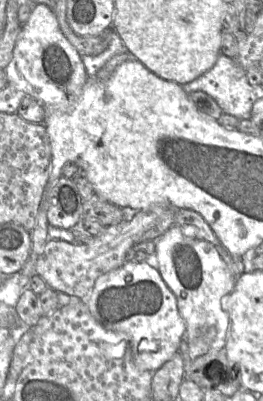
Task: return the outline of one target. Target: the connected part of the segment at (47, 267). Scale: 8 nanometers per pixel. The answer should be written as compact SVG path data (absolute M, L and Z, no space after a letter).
M154 206L146 210L136 211L131 208L121 208L123 221L106 227L103 233L94 236L85 243L69 243L61 240L48 240L44 251L36 260L28 258L19 271L23 278L23 290L27 288L34 275L41 276L48 287L58 293L85 299L93 289L96 280L103 274L124 264L127 251L134 245L145 241L155 241L169 228L178 227L189 237L212 243L230 266L231 255L221 244L210 225L196 211L172 206Z

